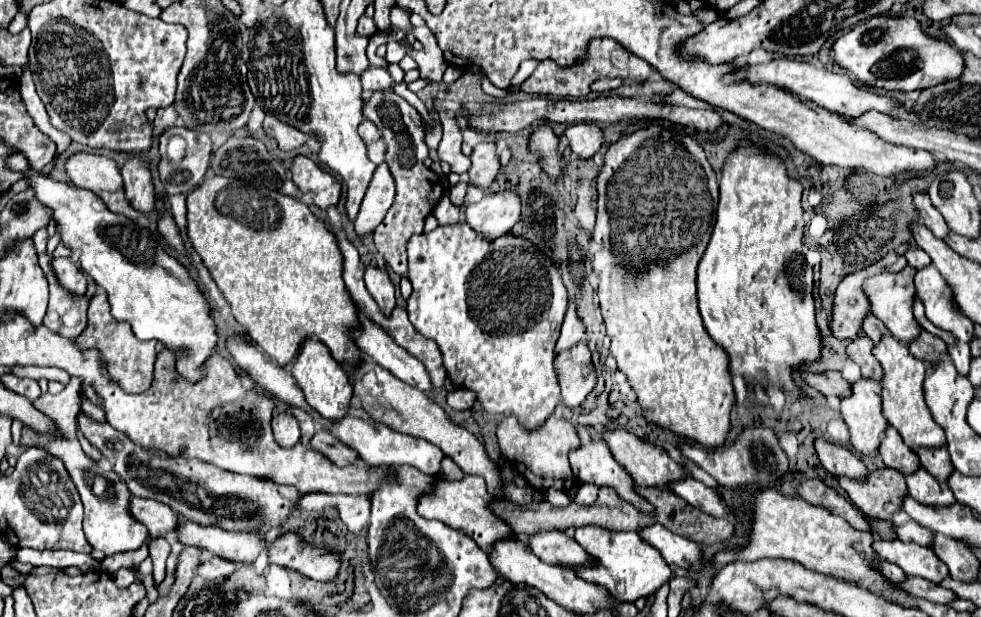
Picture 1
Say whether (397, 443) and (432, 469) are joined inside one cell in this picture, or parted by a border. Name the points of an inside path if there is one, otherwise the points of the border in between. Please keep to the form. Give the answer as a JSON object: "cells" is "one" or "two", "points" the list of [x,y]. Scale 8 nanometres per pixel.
{"cells":"one","points":[[431,470]]}

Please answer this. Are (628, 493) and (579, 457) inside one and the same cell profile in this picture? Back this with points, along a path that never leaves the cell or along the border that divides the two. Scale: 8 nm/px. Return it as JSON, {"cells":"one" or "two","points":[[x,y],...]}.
{"cells":"one","points":[[594,466]]}

